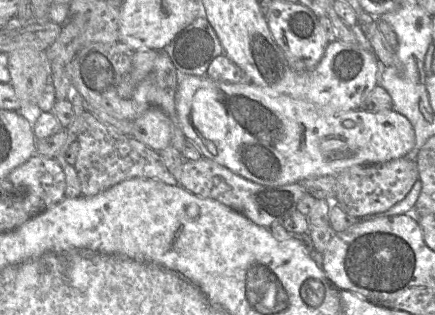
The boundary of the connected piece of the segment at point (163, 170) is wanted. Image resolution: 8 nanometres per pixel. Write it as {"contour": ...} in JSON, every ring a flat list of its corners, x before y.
{"contour":[[71,84,68,94,77,120,79,153,74,168,77,172,83,196,94,196,117,183,135,177,148,177,169,184,176,180,163,163,158,151,153,150,135,138,117,131,114,127,99,120,88,108,87,103]]}

